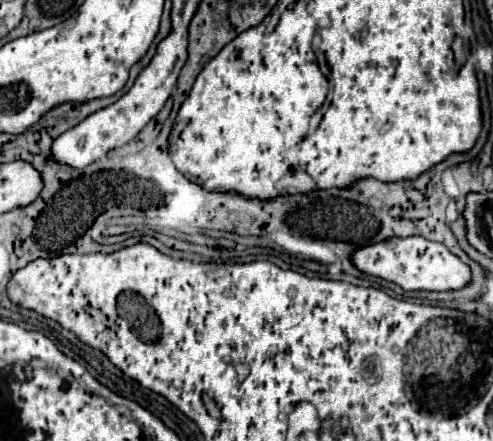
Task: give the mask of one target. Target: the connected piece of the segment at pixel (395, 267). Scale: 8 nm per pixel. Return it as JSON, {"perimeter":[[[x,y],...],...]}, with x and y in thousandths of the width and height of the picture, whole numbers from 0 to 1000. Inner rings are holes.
{"perimeter":[[[856,535],[775,544],[767,553],[726,562],[726,571],[710,576],[710,590],[730,617],[791,635],[819,658],[933,658],[953,639],[953,608],[929,580],[921,580],[901,553]]]}

